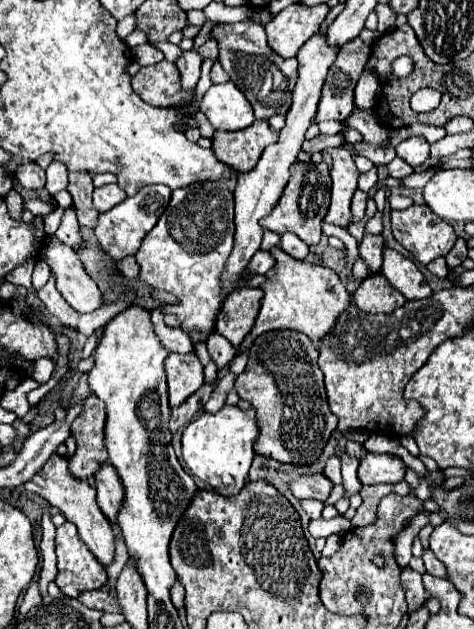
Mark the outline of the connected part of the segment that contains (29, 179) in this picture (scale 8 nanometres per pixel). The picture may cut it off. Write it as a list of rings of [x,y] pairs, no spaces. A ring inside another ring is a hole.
[[[28,162],[28,164],[18,168],[16,178],[28,190],[42,190],[44,182],[46,182],[46,172],[36,162]]]

